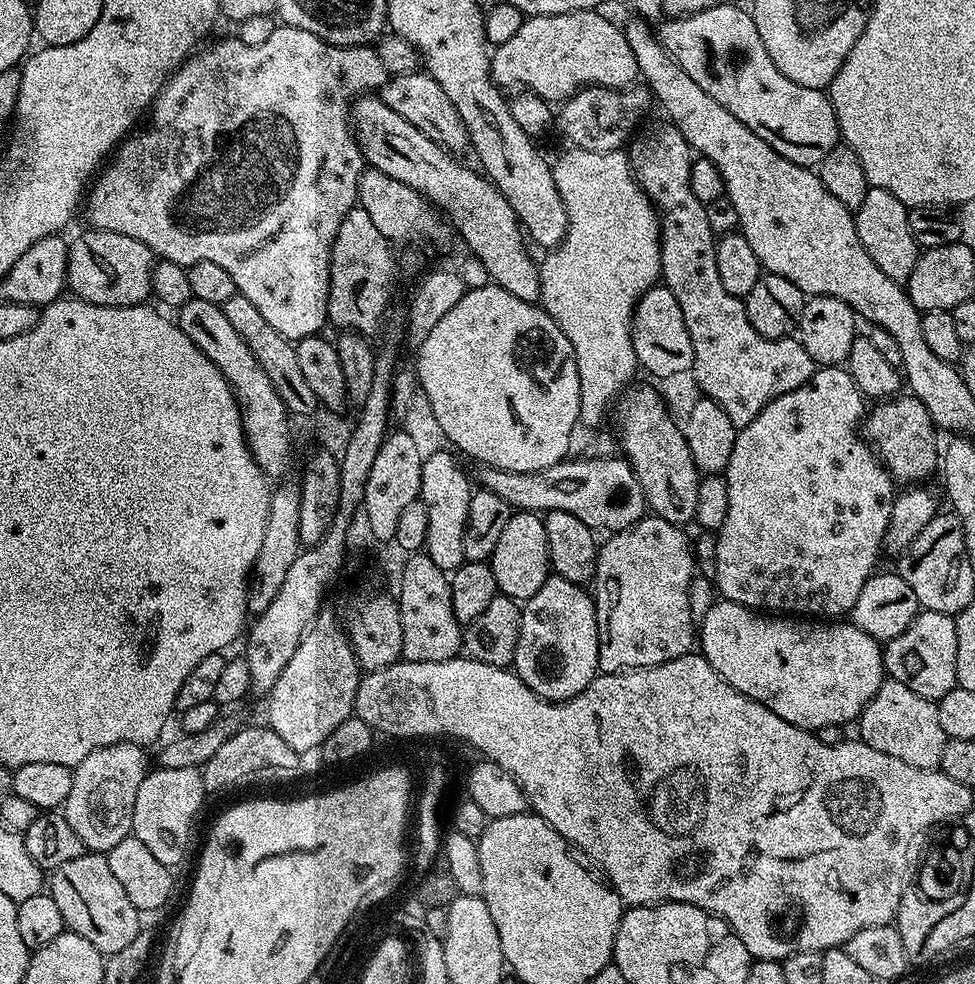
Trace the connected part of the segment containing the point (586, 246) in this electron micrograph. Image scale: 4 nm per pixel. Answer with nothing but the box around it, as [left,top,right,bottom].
[539,146,661,430]

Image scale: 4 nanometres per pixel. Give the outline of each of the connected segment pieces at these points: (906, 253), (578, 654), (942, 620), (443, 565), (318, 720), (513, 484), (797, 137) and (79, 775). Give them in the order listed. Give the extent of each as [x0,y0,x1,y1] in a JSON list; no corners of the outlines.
[[854,187,918,282],[514,574,598,700],[882,610,958,702],[420,450,474,574],[266,610,362,754],[479,458,646,533],[658,2,841,166],[62,743,150,854]]

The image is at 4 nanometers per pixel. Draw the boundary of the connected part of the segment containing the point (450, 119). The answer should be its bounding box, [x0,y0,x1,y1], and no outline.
[378,70,468,153]

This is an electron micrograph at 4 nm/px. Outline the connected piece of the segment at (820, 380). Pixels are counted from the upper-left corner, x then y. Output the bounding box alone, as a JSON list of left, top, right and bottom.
[714,366,894,618]

